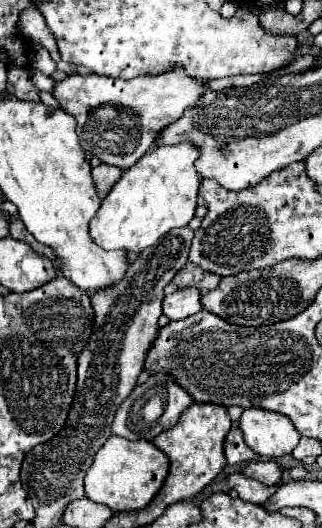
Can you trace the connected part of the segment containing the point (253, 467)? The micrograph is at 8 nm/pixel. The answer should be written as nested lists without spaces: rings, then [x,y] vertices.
[[[272,460],[250,462],[242,474],[250,476],[250,478],[254,478],[266,486],[280,486],[282,484],[282,468]]]

